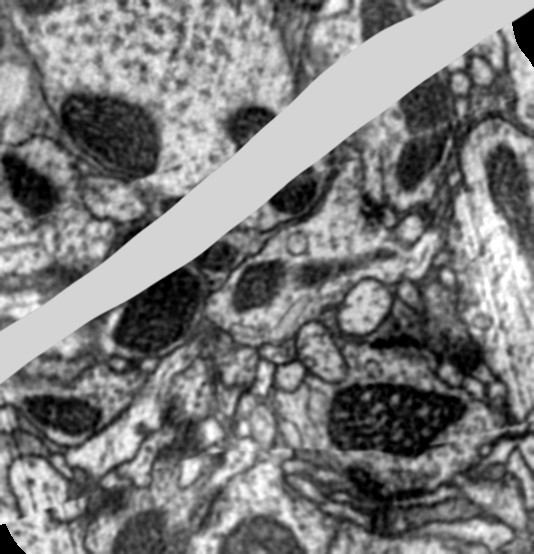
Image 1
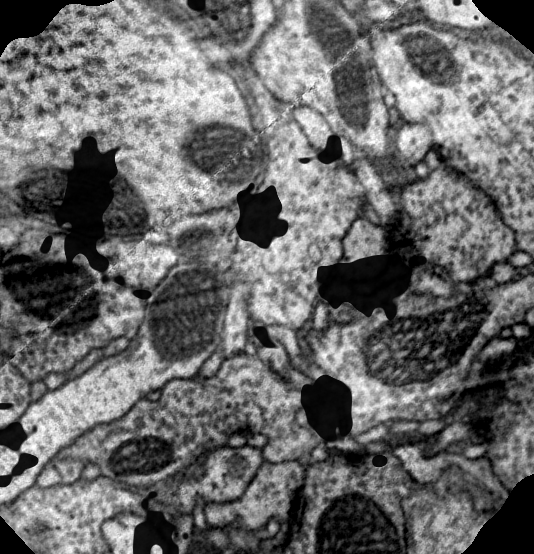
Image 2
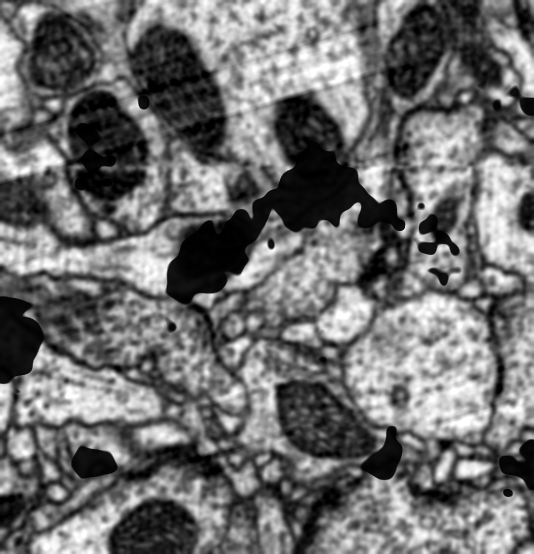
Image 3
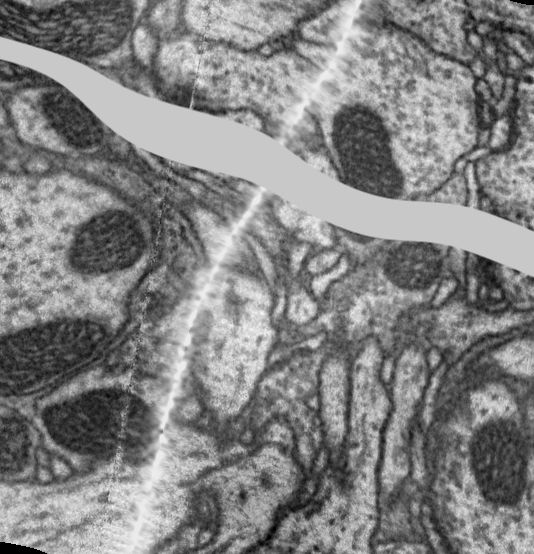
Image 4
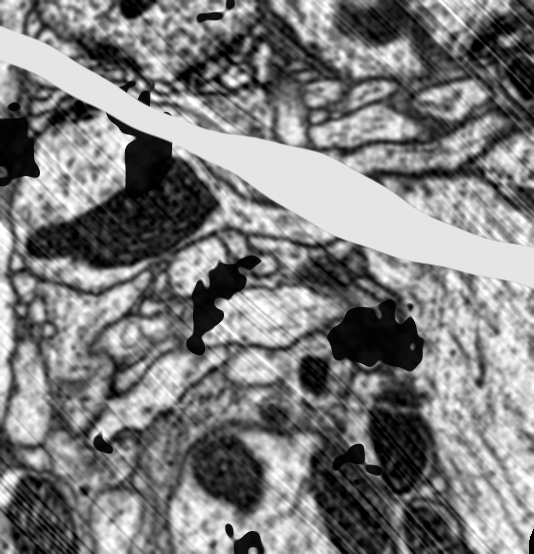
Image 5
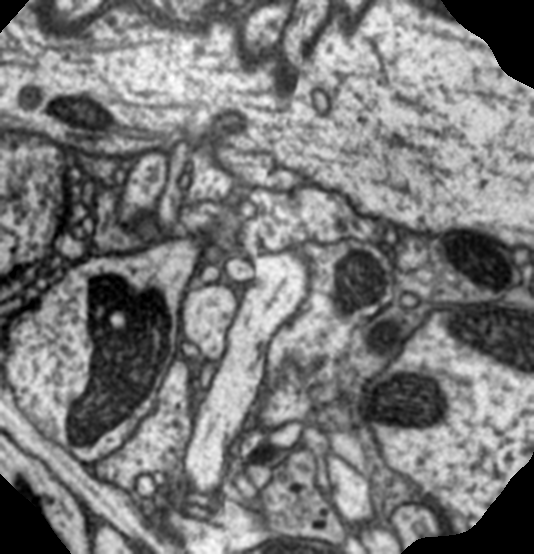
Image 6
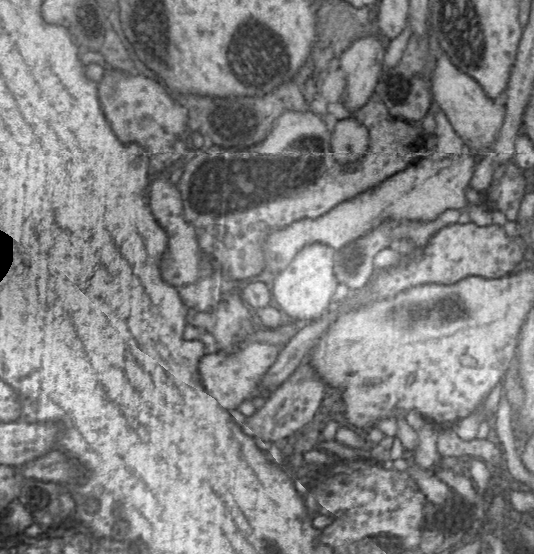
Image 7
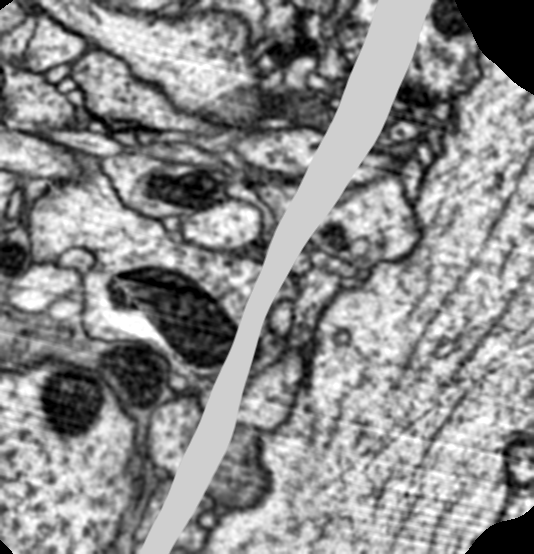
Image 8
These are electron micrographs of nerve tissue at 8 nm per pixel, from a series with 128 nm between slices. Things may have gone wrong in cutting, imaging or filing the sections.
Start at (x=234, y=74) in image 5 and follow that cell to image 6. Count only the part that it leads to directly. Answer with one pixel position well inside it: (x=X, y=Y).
(x=79, y=211)

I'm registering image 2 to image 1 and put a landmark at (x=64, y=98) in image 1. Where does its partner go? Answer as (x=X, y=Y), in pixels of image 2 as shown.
(x=33, y=192)

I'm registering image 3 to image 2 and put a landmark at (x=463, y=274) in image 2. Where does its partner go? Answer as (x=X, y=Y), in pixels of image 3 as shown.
(x=414, y=407)

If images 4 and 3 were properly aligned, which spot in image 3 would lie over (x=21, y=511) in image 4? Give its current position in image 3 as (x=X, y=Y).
(x=11, y=83)

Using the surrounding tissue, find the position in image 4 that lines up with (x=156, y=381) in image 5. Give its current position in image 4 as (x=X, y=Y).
(x=189, y=193)

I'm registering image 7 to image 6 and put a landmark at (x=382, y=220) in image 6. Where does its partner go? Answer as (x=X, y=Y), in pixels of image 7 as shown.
(x=148, y=207)

